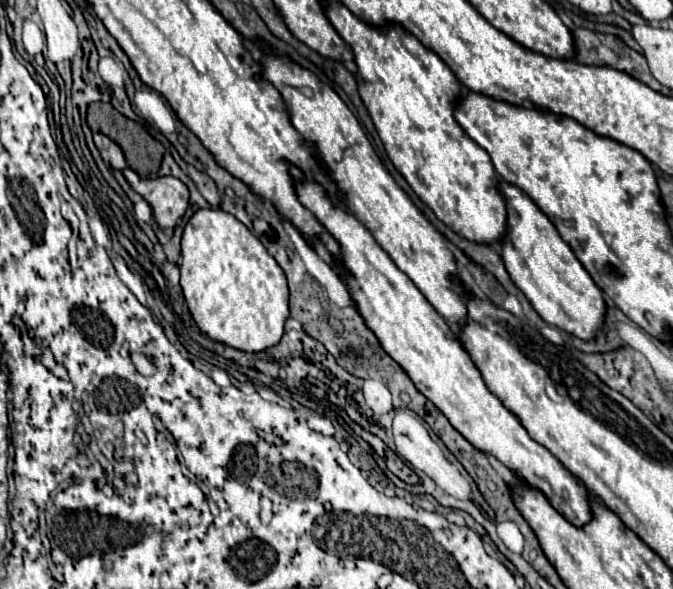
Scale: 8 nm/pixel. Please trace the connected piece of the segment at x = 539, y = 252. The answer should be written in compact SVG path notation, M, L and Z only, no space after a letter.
M499 180L497 190L507 206L507 234L501 240L501 258L513 284L527 296L531 306L547 324L583 340L593 338L597 328L603 326L605 316L601 290L575 258L569 244L563 242L551 220L521 188Z

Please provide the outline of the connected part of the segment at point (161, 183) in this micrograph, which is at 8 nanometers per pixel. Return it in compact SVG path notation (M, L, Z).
M125 168L123 176L131 188L149 202L159 228L173 228L185 214L189 204L189 190L179 178L163 176L155 180L141 180L131 168Z

